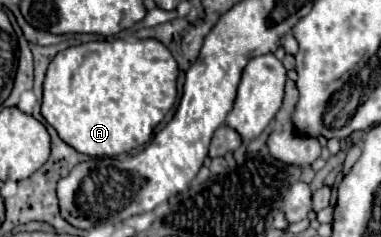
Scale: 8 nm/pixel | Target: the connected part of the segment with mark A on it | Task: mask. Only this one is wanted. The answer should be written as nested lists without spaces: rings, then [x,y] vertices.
[[[153,38],[137,42],[97,40],[89,44],[71,46],[59,52],[47,68],[41,114],[57,130],[59,138],[71,144],[75,150],[91,158],[119,156],[151,140],[153,130],[177,100],[177,76],[179,66],[173,54],[159,40]]]

